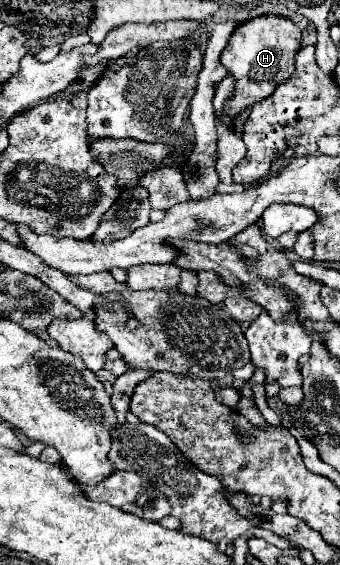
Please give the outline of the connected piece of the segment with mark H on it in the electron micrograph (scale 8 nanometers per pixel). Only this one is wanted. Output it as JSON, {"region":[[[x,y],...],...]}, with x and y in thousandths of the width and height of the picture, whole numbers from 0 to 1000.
{"region":[[[759,28],[706,42],[653,88],[647,110],[688,138],[688,163],[659,184],[659,198],[641,212],[659,223],[682,223],[700,202],[753,181],[782,177],[818,149],[829,149],[865,127],[865,96],[882,85],[882,50],[824,28]]]}

